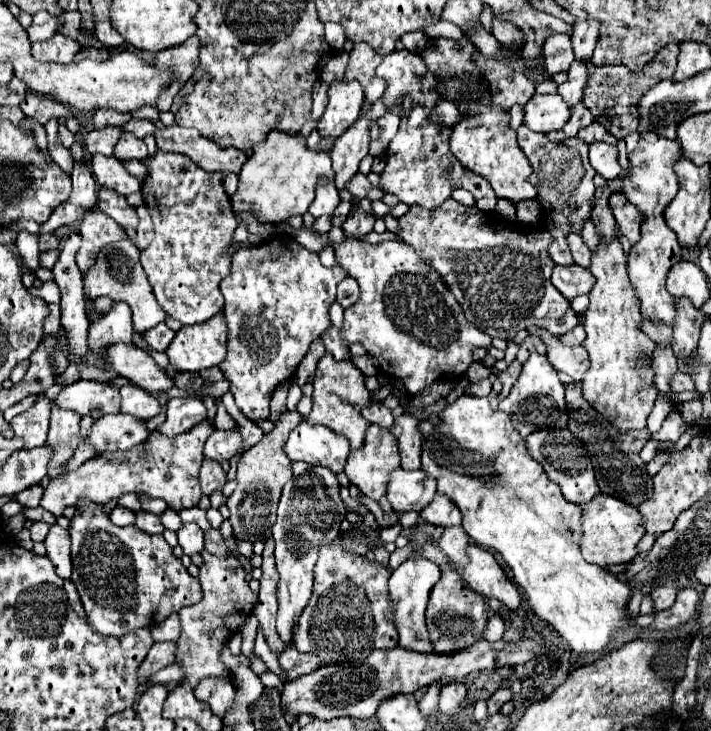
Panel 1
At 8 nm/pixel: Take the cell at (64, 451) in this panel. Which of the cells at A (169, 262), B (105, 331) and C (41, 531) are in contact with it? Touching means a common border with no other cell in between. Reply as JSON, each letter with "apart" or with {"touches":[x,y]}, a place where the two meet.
{"A":"apart","B":"apart","C":"apart"}

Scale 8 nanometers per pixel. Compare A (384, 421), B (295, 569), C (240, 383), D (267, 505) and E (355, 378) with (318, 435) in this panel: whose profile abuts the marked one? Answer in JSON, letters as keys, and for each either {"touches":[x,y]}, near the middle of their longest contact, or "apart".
{"A":"apart","B":{"touches":[316,465]},"C":"apart","D":{"touches":[286,441]},"E":{"touches":[331,430]}}

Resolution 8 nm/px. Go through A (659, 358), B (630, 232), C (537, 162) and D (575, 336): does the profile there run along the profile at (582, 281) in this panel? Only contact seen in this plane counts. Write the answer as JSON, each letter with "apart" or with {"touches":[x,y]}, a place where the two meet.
{"A":"apart","B":"apart","C":{"touches":[563,264]},"D":"apart"}

